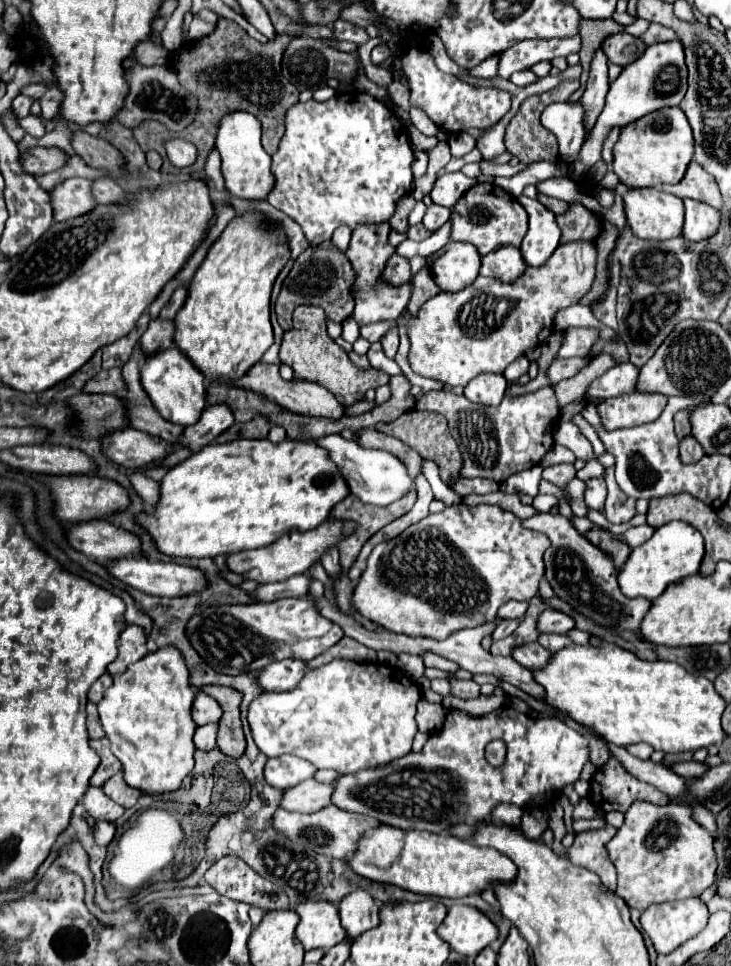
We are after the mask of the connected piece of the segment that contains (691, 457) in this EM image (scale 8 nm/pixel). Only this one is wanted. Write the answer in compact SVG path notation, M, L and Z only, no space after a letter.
M686 436L686 438L680 442L680 460L682 460L684 464L698 462L702 456L704 456L704 450L700 448L700 444L698 444L692 436Z

